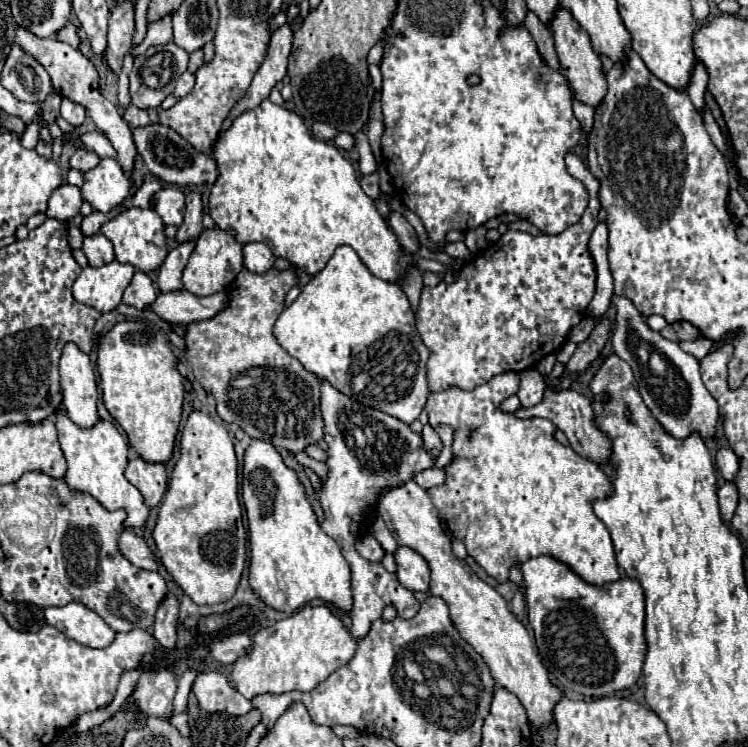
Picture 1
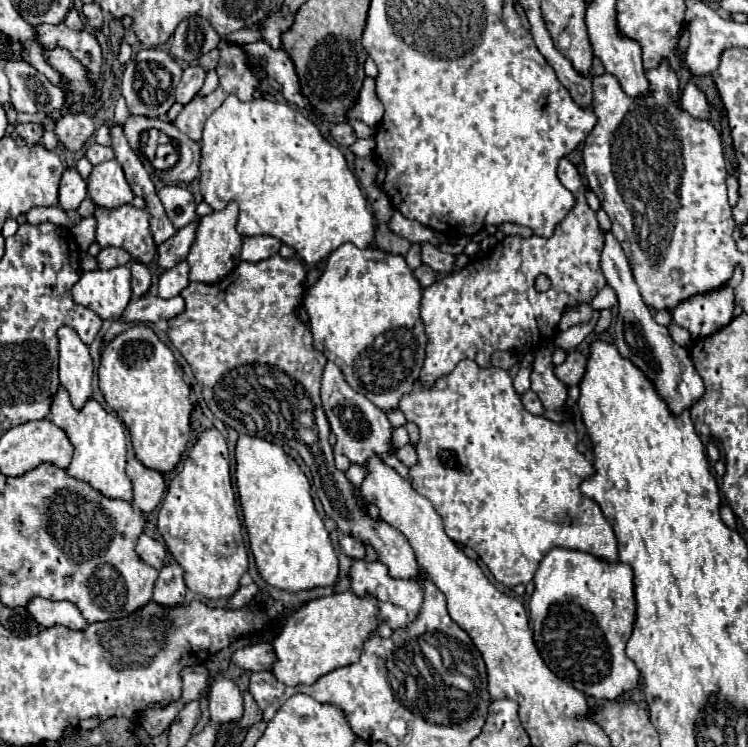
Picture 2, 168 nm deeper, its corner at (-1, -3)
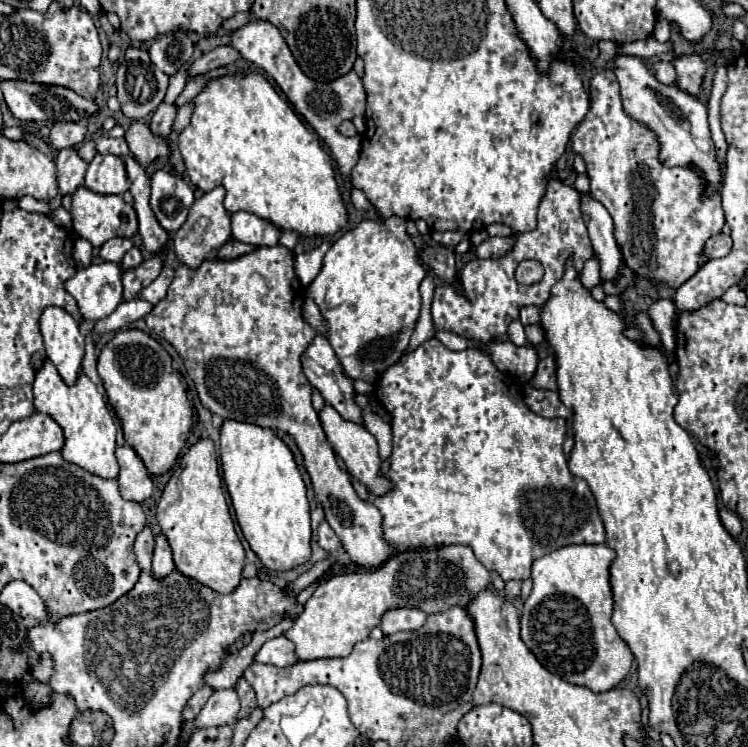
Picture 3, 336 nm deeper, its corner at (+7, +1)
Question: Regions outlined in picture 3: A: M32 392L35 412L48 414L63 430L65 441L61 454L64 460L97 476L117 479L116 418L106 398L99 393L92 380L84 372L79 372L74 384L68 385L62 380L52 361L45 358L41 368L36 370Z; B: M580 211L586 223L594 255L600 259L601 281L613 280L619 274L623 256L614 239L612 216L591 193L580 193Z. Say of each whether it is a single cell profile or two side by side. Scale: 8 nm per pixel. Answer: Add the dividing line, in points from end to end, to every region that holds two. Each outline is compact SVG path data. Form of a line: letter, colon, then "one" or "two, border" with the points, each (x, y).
A: one
B: one

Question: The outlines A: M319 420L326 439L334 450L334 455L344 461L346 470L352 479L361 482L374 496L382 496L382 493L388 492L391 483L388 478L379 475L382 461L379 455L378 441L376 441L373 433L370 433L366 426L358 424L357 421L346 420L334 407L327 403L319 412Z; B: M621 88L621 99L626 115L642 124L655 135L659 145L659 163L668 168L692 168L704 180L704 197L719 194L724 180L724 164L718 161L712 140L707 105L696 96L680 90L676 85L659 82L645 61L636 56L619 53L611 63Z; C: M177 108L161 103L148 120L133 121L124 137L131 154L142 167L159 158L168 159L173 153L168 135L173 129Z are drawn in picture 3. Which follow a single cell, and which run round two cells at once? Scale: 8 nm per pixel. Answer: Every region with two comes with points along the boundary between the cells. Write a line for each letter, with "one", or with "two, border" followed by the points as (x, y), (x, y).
A: one
B: one
C: two, border (147, 121), (149, 129), (156, 136), (166, 138)

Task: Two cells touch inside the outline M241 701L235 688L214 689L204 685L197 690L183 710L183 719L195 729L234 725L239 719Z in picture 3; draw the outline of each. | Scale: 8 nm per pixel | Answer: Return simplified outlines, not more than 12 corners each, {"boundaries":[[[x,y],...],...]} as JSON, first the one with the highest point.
{"boundaries":[[[204,685],[190,697],[183,719],[191,723],[215,689]],[[235,688],[215,689],[191,722],[195,729],[234,725]]]}

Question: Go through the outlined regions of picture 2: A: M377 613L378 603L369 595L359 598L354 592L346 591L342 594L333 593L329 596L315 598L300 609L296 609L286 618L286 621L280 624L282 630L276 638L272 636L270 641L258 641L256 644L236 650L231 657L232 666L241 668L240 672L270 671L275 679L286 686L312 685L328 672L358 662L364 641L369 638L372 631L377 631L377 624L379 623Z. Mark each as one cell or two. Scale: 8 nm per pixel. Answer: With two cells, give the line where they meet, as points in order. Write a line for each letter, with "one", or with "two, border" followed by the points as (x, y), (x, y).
A: two, border (269, 641), (268, 643), (274, 657), (270, 662), (269, 670)

